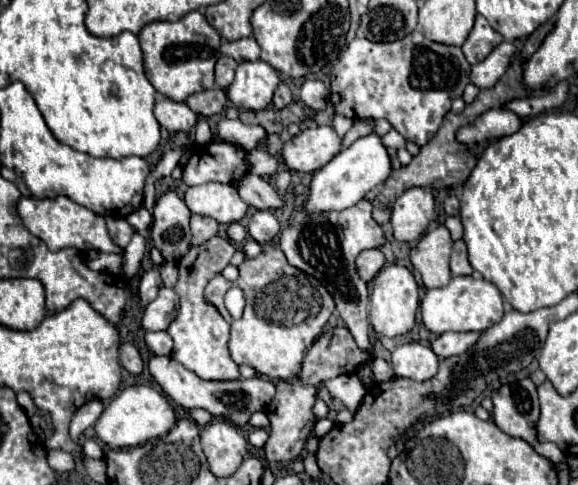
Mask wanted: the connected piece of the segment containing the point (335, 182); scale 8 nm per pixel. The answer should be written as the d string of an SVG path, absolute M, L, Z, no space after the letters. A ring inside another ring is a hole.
M376 132L362 136L352 146L340 150L324 168L314 172L314 178L308 190L308 200L304 206L308 212L328 212L328 210L350 208L358 200L362 200L372 188L386 182L390 172L392 172L392 162L382 138Z

